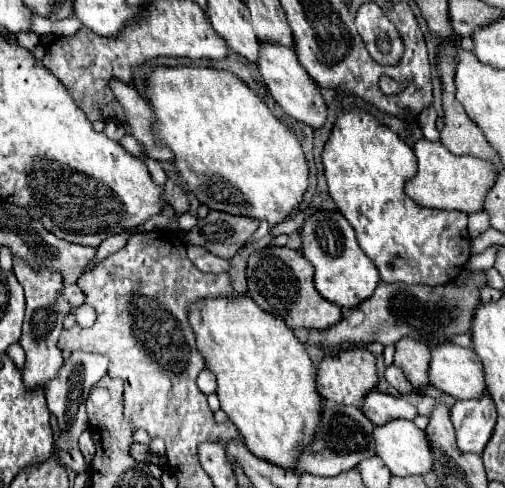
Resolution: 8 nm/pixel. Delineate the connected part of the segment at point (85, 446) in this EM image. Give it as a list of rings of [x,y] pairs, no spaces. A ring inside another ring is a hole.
[[[86,430],[79,438],[79,447],[83,456],[87,458],[87,462],[93,458],[93,452],[96,450],[96,444],[91,434],[91,430]]]

